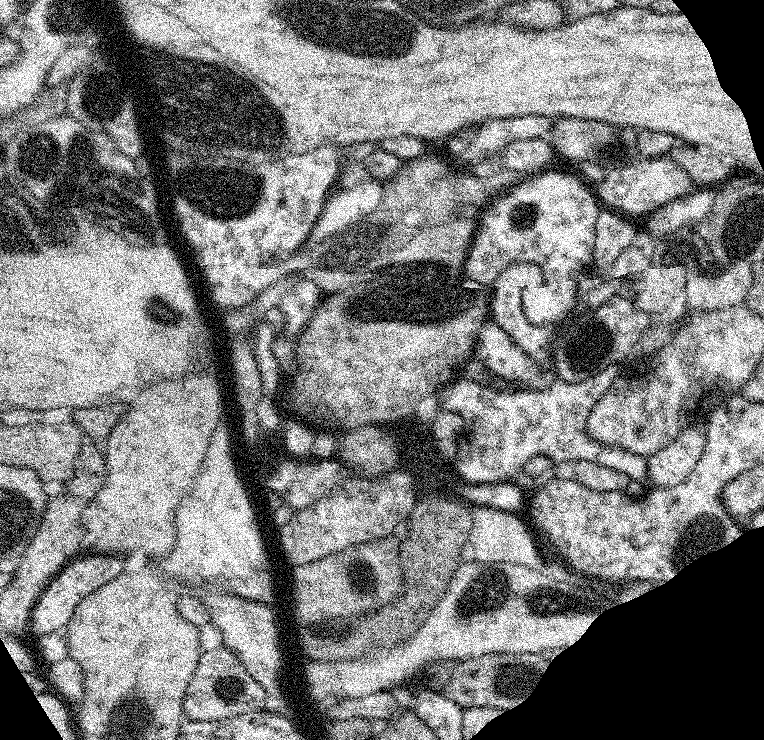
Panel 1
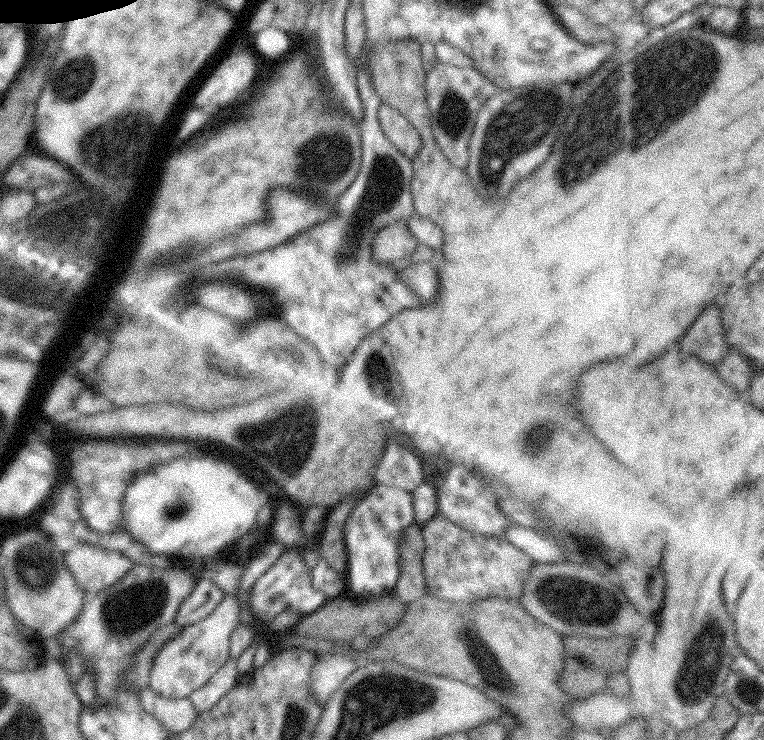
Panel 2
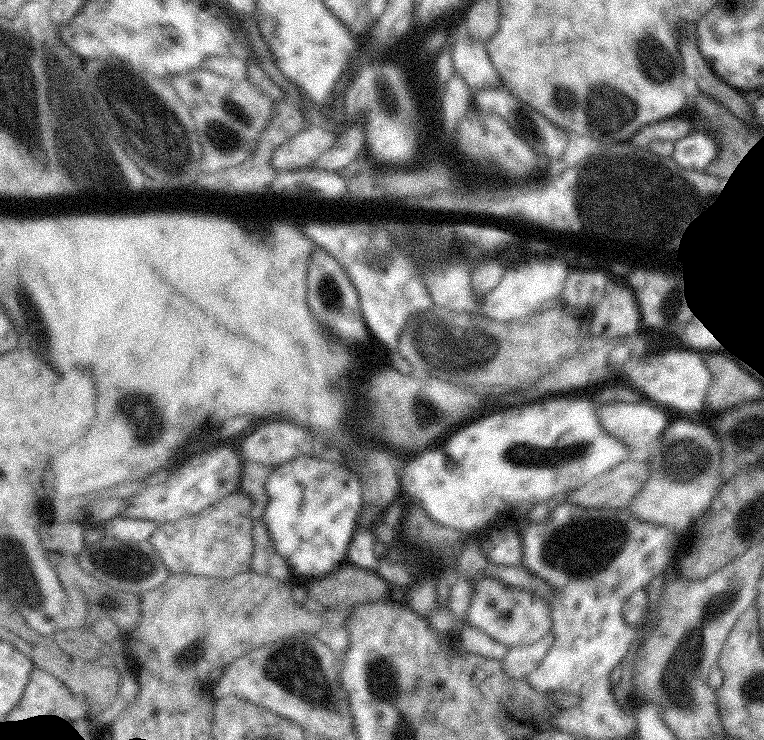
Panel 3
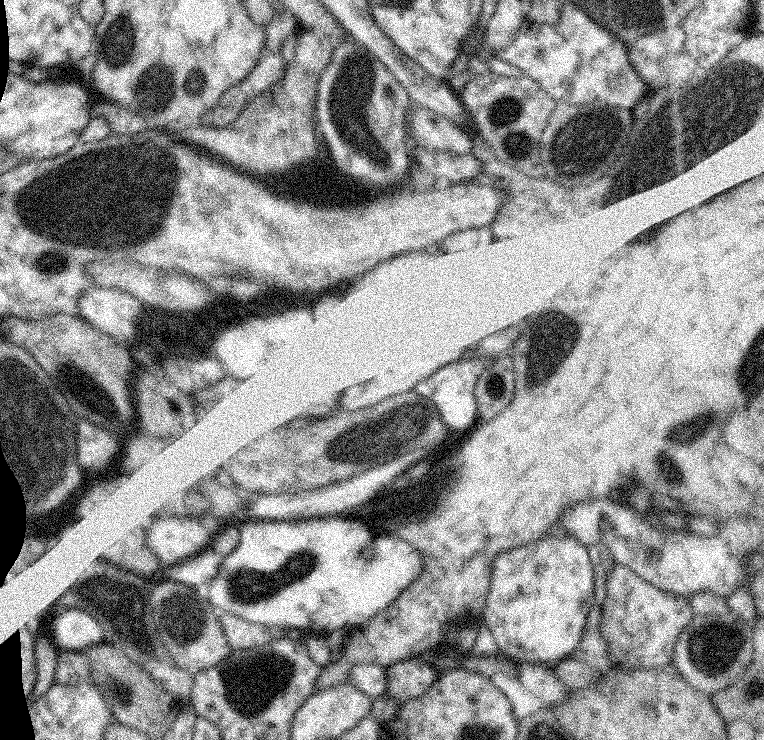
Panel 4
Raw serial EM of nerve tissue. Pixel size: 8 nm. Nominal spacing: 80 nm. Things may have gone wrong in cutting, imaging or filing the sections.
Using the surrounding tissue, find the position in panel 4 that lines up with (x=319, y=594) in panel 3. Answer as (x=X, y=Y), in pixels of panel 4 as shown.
(x=526, y=676)

